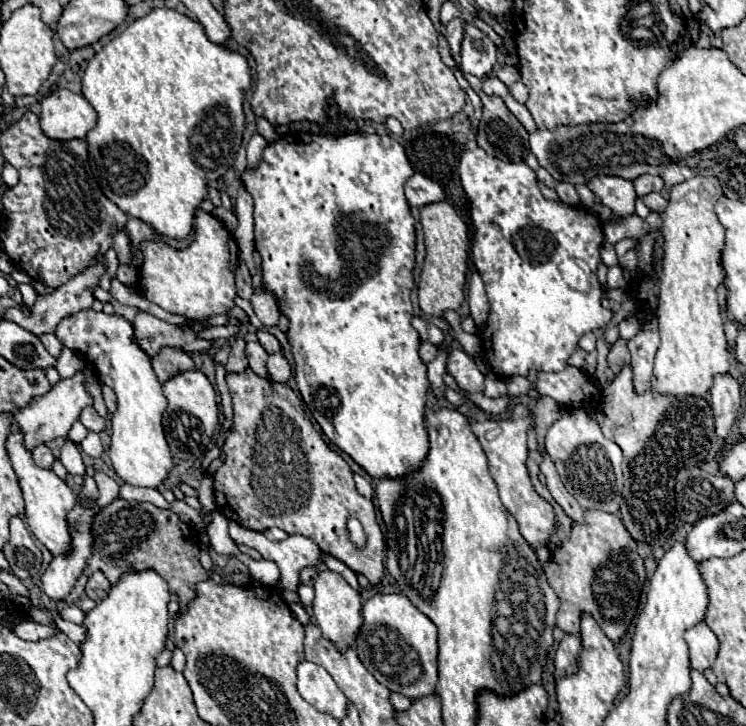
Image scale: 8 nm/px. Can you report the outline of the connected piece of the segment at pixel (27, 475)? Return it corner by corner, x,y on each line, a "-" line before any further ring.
13,424
9,428
9,436
7,436
7,454
11,460
11,466
19,478
19,486
23,490
23,500
25,500
25,516
27,516
27,524
31,528
31,532
37,536
37,540
41,544
45,544
49,548
49,552
53,556
57,554
65,554
69,550
69,530
67,530
67,520
65,514
75,506
77,498
73,494
73,490
61,480
57,478
57,474
53,470
41,468
33,462
31,452
25,448
25,434
21,432
21,428
17,424

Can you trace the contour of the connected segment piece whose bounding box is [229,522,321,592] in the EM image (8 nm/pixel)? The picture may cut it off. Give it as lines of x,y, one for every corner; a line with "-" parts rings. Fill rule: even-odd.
229,522
229,534
237,544
247,544
255,548
265,560
275,562
281,572
279,586
289,592
297,590
299,572
319,562
319,546
305,536
289,536
283,542
271,542
261,532
243,528
237,522

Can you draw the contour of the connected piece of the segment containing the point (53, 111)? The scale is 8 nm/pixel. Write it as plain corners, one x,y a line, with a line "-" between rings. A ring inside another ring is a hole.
55,90
41,100
41,130
51,140
75,140
95,126
97,112
89,102
71,90

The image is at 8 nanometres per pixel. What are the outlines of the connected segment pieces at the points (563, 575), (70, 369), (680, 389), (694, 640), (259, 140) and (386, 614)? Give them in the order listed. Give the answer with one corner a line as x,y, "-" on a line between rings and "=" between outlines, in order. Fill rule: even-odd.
587,510
583,522
571,524
569,540
559,546
551,562
543,568
549,586
555,590
561,606
557,626
563,632
579,634
579,614
589,612
609,640
615,644
637,614
641,588
645,584
645,564
637,554
637,540
627,532
617,514
=
63,348
61,356
57,358
57,372
61,378
71,378
73,374
77,374
83,368
85,360
81,358
81,354
77,354
75,350
=
695,176
671,188
669,204
661,212
663,222
659,230
665,258
659,278
659,306
655,310
661,344
655,354
653,390
685,396
689,402
705,398
715,374
729,372
727,338
717,304
717,288
725,280
725,270
721,266
725,230
717,222
713,206
721,196
719,178
=
705,622
695,624
685,632
685,642
689,646
689,658
691,658
691,668
705,672
707,668
713,666
719,650
717,636
711,632
711,628
=
255,132
246,148
246,159
249,166
253,166
253,164
257,164
261,160
261,152
263,152
265,146
267,146
267,140
259,132
=
375,594
363,604
363,626
355,638
355,650
363,666
391,692
399,692
411,700
427,696
437,684
437,626
405,596
405,594

